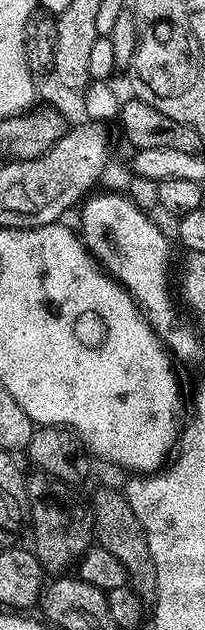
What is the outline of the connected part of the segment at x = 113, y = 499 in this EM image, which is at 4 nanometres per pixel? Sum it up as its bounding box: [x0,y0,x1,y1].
[90,489,158,604]

